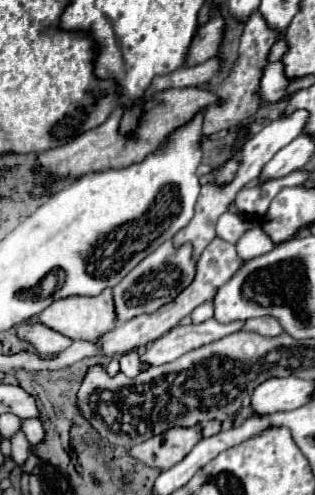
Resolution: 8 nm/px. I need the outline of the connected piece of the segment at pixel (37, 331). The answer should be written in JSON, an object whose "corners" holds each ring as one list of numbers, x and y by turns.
{"corners":[[39,322,35,326,21,324,17,332,19,332,19,338,29,340,39,354,49,354,49,356,63,352,73,342,71,338,67,338,67,336,63,336,63,334,47,328,45,324,39,324]]}

